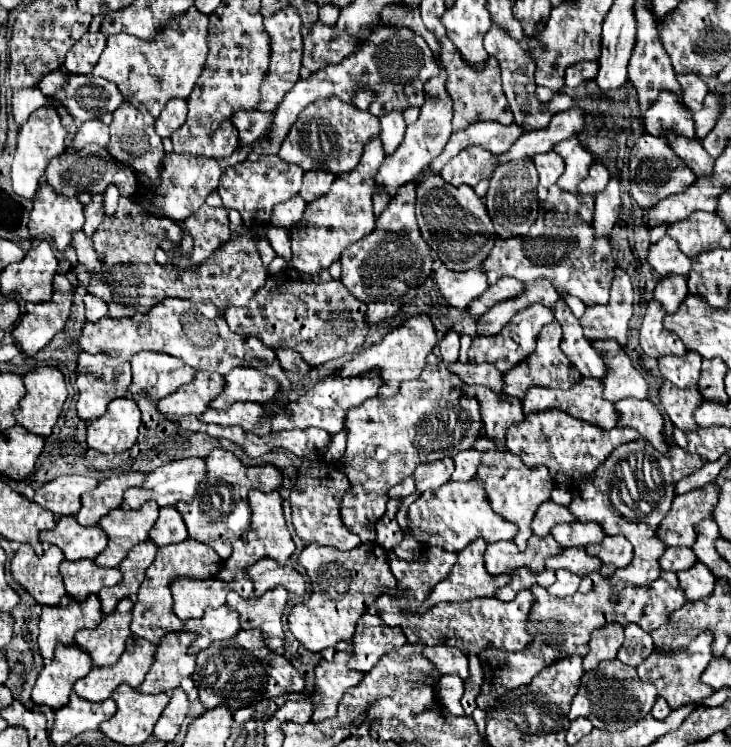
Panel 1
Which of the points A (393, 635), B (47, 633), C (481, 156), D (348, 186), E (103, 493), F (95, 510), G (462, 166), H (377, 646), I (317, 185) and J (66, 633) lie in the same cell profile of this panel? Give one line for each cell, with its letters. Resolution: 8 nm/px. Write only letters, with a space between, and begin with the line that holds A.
A H
B J
C G
D
E F
I

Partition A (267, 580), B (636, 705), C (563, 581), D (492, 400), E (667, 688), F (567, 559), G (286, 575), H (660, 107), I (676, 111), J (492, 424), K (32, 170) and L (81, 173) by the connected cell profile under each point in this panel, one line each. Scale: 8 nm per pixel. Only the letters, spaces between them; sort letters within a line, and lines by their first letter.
A G
B
C
D J
E
F
H I
K
L

